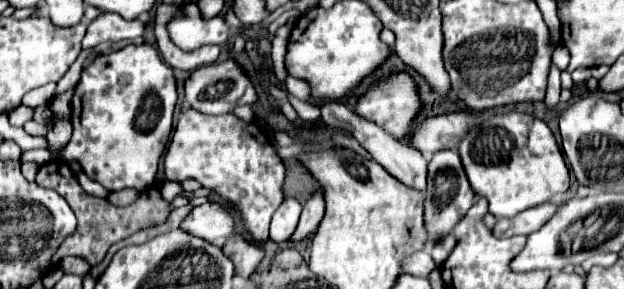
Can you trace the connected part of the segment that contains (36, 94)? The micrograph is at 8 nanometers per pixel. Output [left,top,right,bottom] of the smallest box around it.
[22,83,56,108]

